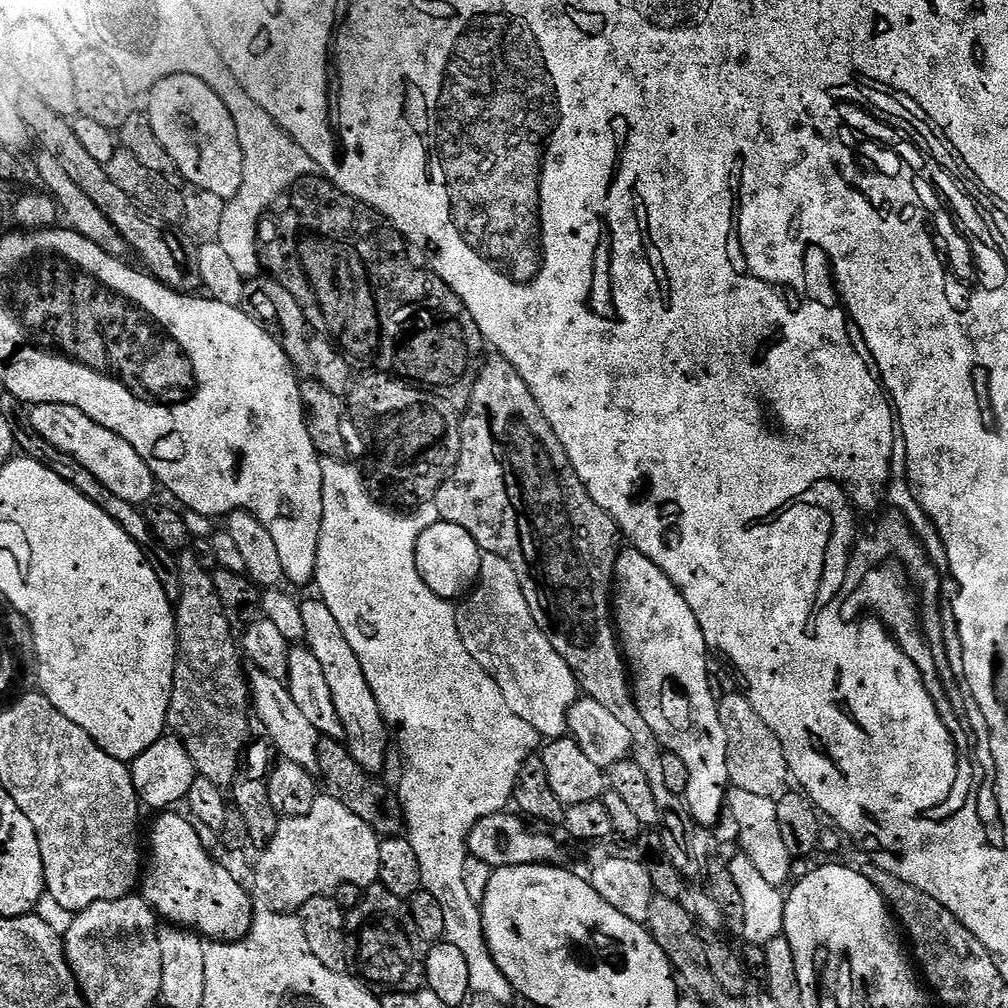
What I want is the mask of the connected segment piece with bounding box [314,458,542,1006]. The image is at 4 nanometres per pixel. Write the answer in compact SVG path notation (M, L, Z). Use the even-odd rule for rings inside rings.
M323 458L320 465L322 466L322 530L320 531L314 581L315 587L320 587L319 599L324 600L326 606L330 606L330 614L334 614L338 626L342 626L342 634L346 634L354 654L358 654L358 658L362 662L362 670L366 674L366 682L370 682L370 690L374 690L380 713L384 716L384 721L388 723L395 743L396 740L400 743L400 752L404 755L404 773L400 776L398 795L400 803L404 805L406 839L410 842L410 846L414 846L414 854L418 854L418 866L422 866L423 891L434 894L434 899L442 905L442 915L446 918L444 940L450 946L456 947L466 957L466 967L470 970L470 986L477 997L493 1000L503 1006L511 1005L517 999L516 991L510 978L506 978L506 974L502 974L502 970L498 970L498 962L494 962L492 951L486 942L484 919L480 913L480 903L483 903L486 886L489 885L494 869L486 865L482 859L468 855L468 835L478 822L482 822L484 818L495 812L503 812L509 807L507 804L510 804L512 791L518 782L518 770L522 770L522 762L526 762L526 758L530 758L541 747L542 738L536 733L534 726L522 722L522 718L518 718L518 714L514 714L514 710L510 710L510 706L506 706L506 698L502 698L502 690L498 690L498 682L494 682L494 678L490 678L490 674L486 674L482 670L482 666L478 666L478 662L474 662L474 658L470 658L470 654L462 642L462 634L458 634L457 609L454 607L453 601L444 600L438 594L434 594L434 590L430 590L430 586L426 586L426 582L420 577L420 571L416 565L418 529L410 526L406 521L402 521L398 515L394 514L392 508L391 510L383 508L383 503L379 499L368 500L368 496L364 496L364 488L360 488L360 476L356 476L356 472L352 472L352 462L347 459Z

